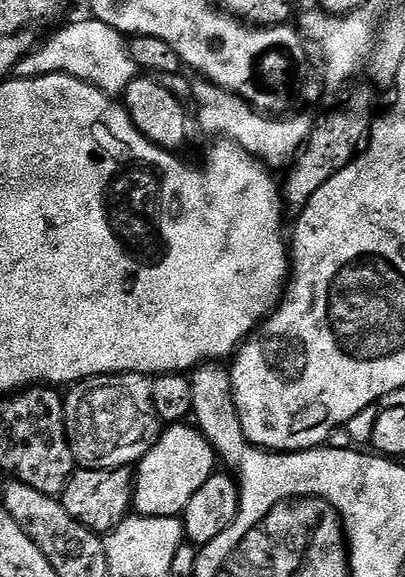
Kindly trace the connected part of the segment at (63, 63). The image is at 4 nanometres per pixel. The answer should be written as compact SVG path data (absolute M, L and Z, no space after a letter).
M93 18L60 29L48 42L42 43L19 64L19 71L32 76L63 72L96 86L107 96L119 97L137 79L140 70L131 58L125 35L114 27Z

